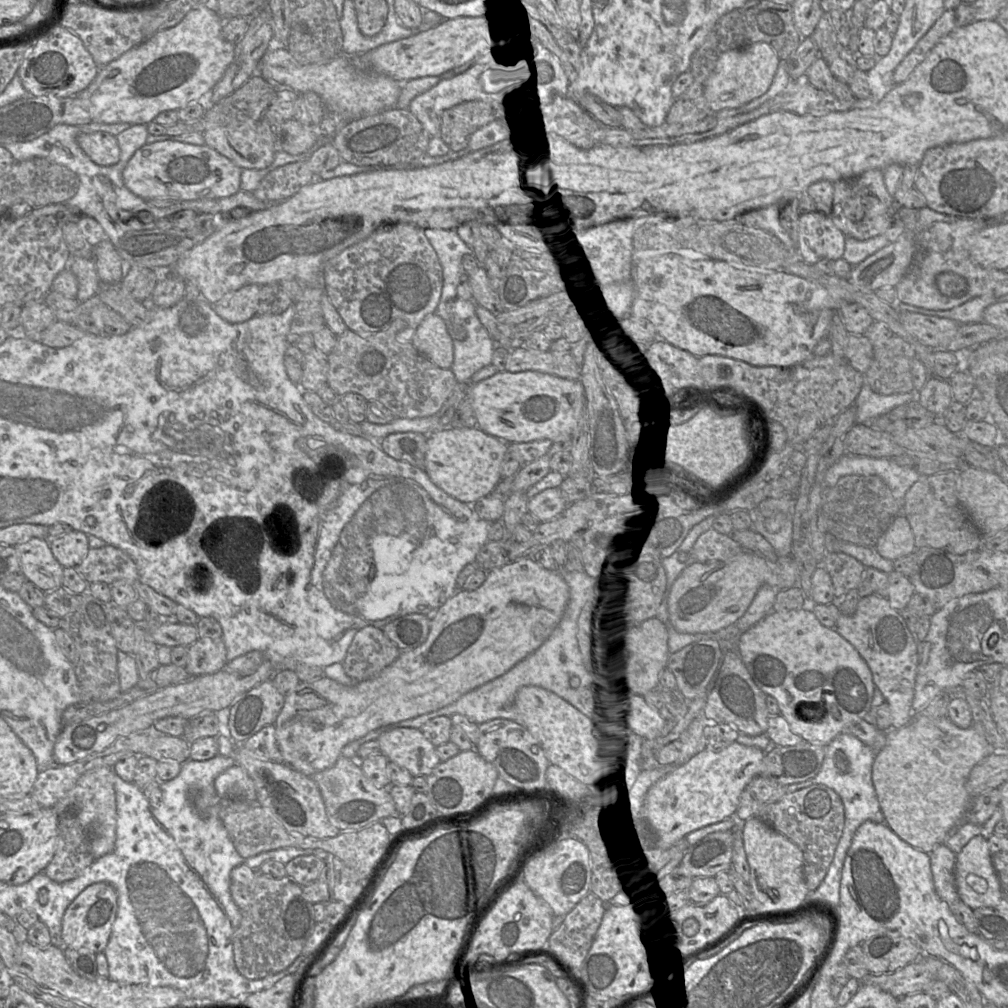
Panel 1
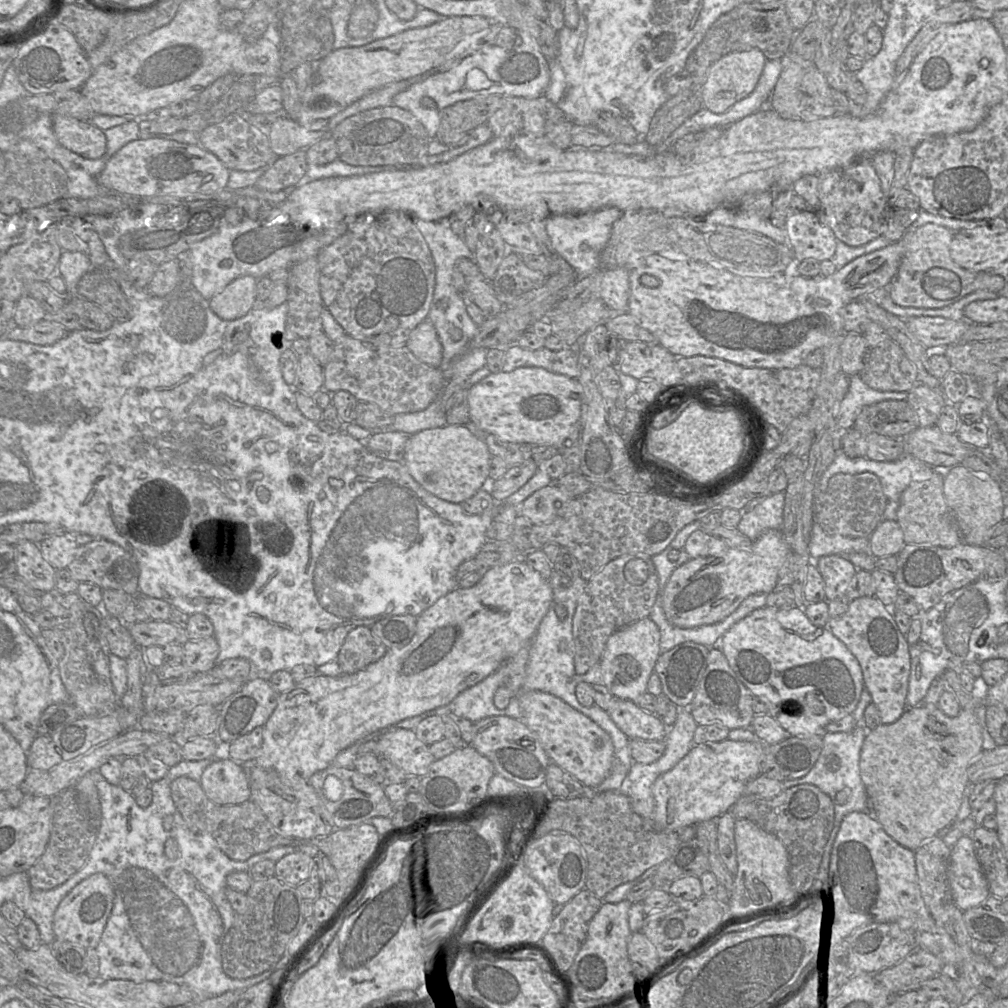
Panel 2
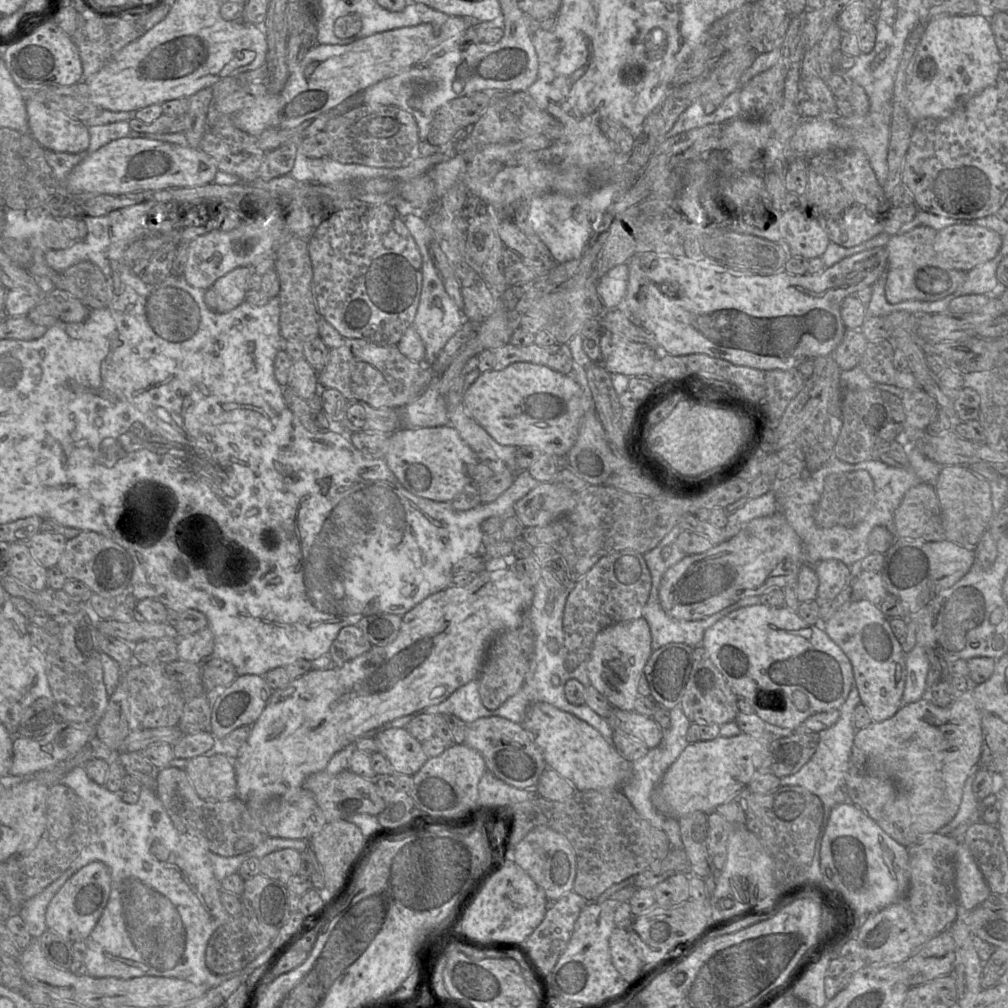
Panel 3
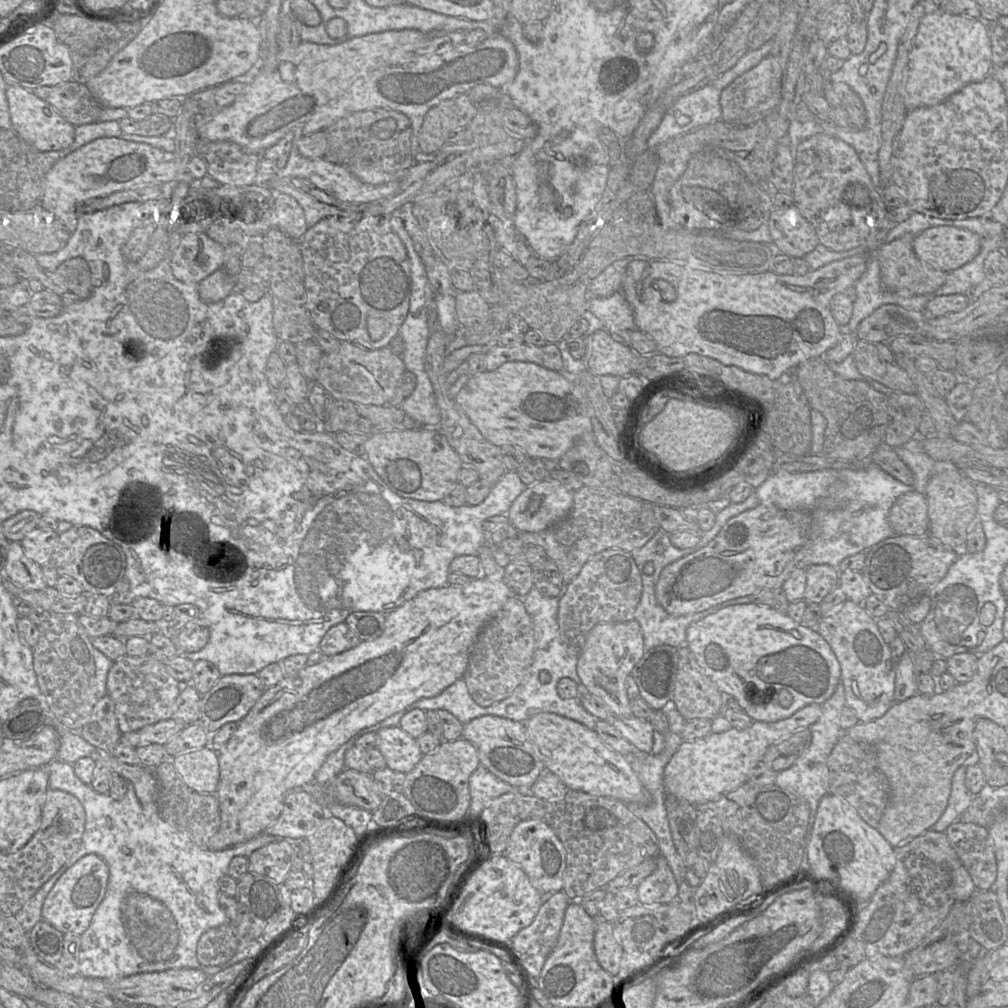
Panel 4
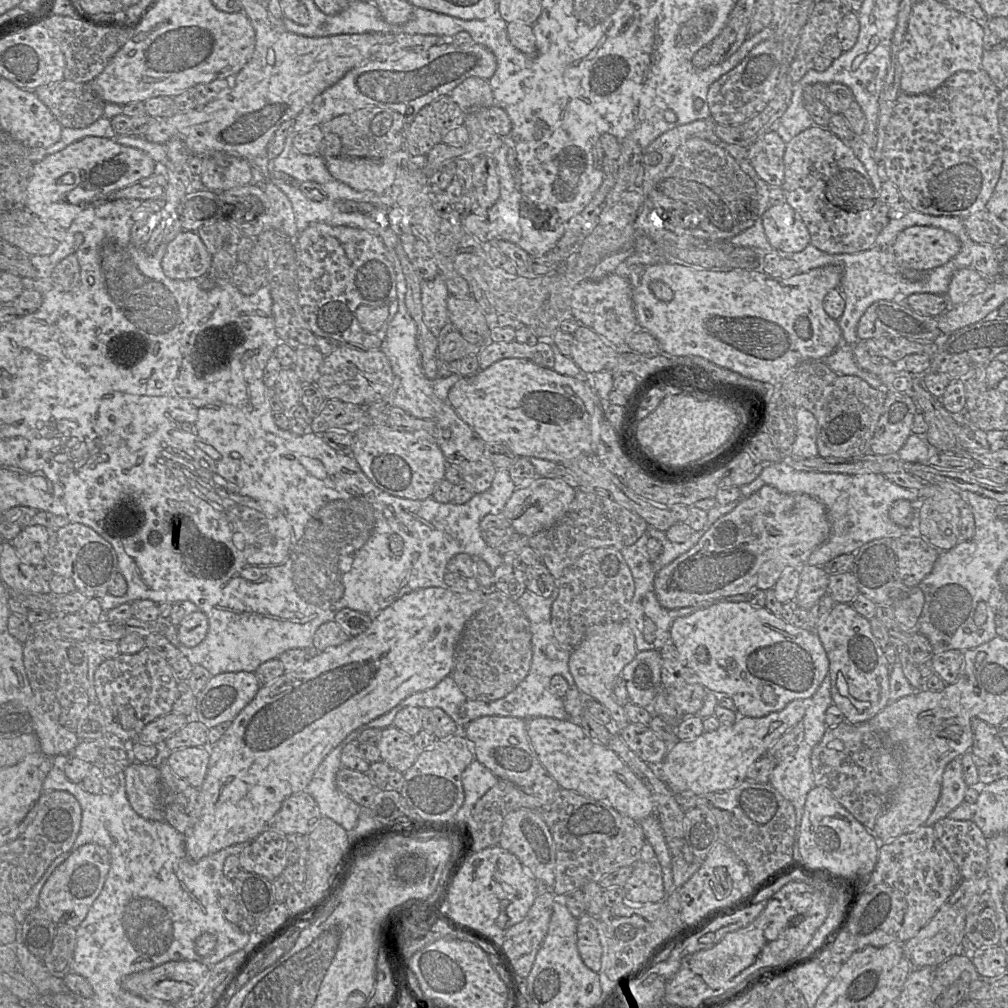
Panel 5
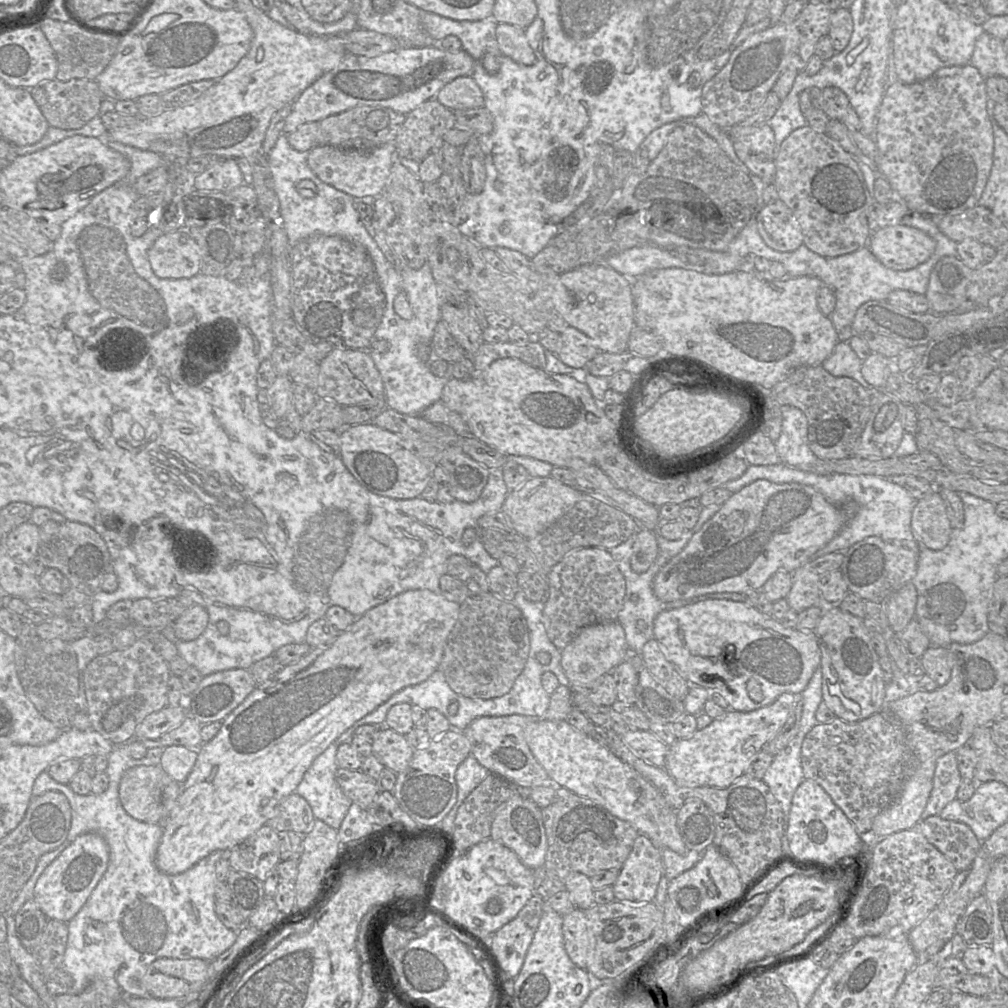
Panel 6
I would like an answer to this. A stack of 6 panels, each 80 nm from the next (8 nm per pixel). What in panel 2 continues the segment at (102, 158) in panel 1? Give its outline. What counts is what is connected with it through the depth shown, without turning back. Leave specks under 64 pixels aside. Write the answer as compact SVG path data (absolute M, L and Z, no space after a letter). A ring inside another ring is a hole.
M51 115L53 130L59 143L87 159L99 159L106 155L106 136L103 130L63 115Z

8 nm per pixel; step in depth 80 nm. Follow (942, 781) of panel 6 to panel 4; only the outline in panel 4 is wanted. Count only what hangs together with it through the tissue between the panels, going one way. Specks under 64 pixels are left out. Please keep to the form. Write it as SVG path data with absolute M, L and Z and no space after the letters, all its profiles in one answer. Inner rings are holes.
M960 766L955 771L947 807L931 830L945 833L948 826L959 821L961 815L969 808L973 794L968 791L965 785L965 768L965 766Z

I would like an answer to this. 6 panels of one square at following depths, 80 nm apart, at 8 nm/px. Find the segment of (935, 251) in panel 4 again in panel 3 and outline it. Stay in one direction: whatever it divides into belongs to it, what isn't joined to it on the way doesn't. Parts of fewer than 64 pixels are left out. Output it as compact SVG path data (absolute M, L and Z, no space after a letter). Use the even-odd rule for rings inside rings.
M951 225L937 231L934 249L947 267L967 272L995 258L1002 238L997 232L969 225Z

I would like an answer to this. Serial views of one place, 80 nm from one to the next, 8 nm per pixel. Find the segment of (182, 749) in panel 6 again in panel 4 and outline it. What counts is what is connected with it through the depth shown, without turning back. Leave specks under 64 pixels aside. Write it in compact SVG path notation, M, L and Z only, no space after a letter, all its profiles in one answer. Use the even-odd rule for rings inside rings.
M207 746L171 758L175 770L193 791L215 794L219 784L219 757Z

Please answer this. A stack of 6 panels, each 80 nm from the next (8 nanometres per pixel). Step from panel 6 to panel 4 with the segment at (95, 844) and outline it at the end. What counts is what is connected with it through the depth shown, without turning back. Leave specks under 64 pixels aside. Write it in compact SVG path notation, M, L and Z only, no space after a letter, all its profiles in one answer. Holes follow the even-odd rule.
M97 854L85 855L61 875L48 893L42 906L42 919L63 934L81 936L105 896L108 879L107 863Z

